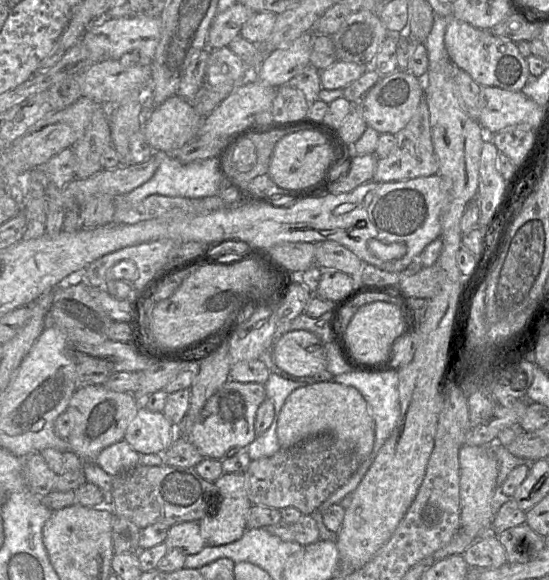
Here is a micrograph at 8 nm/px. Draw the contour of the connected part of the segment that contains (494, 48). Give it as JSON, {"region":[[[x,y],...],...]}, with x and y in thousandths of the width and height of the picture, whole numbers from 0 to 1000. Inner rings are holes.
{"region":[[[823,28],[811,31],[816,40],[809,74],[825,110],[851,124],[874,148],[907,150],[925,157],[949,157],[958,148],[967,133],[964,114],[938,72]]]}

